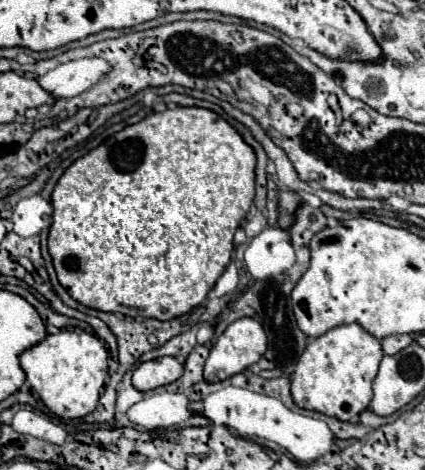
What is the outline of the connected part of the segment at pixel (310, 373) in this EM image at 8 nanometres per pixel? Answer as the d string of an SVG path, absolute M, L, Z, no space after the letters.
M345 324L329 330L307 342L295 372L291 376L291 396L299 408L315 410L347 422L359 416L371 402L371 382L377 376L383 358L381 344L375 336L367 334L359 324Z

